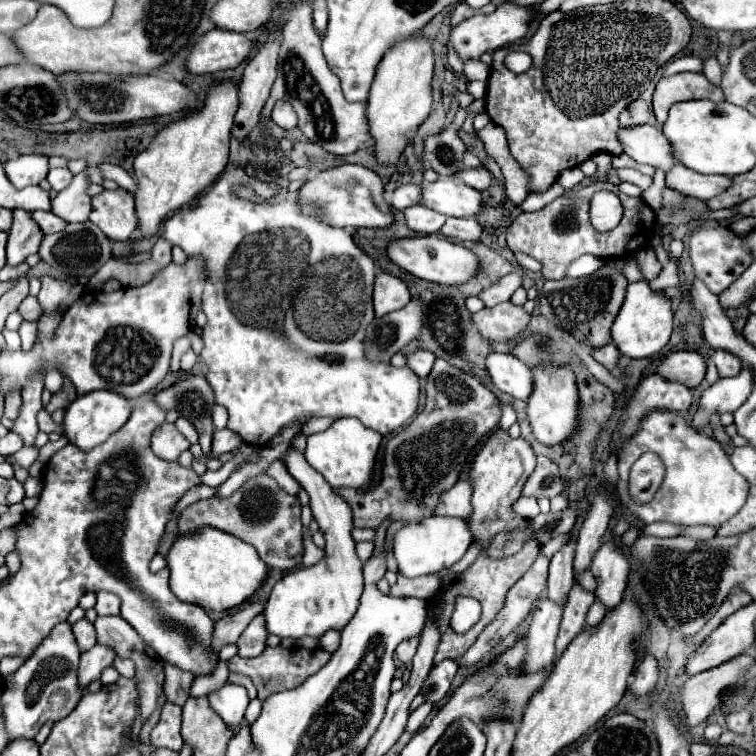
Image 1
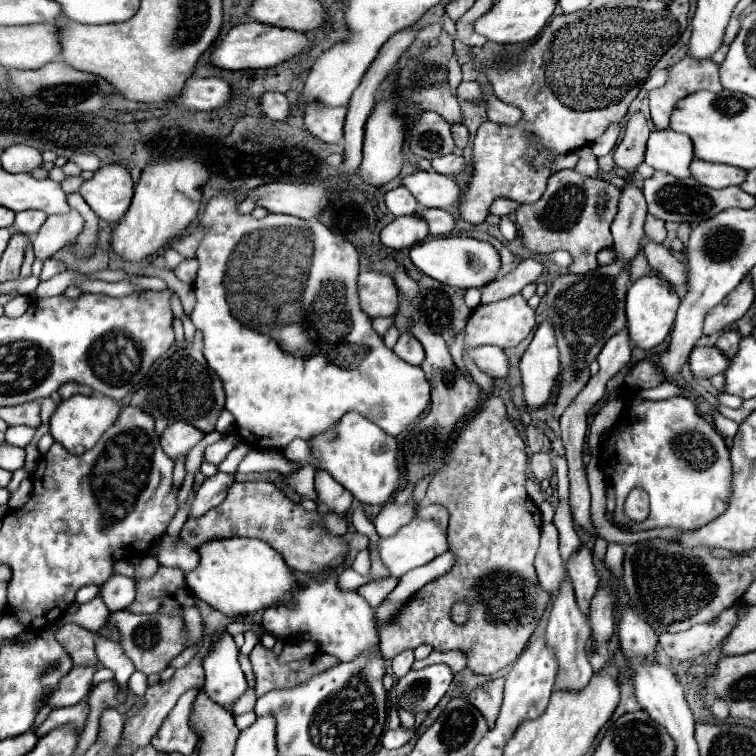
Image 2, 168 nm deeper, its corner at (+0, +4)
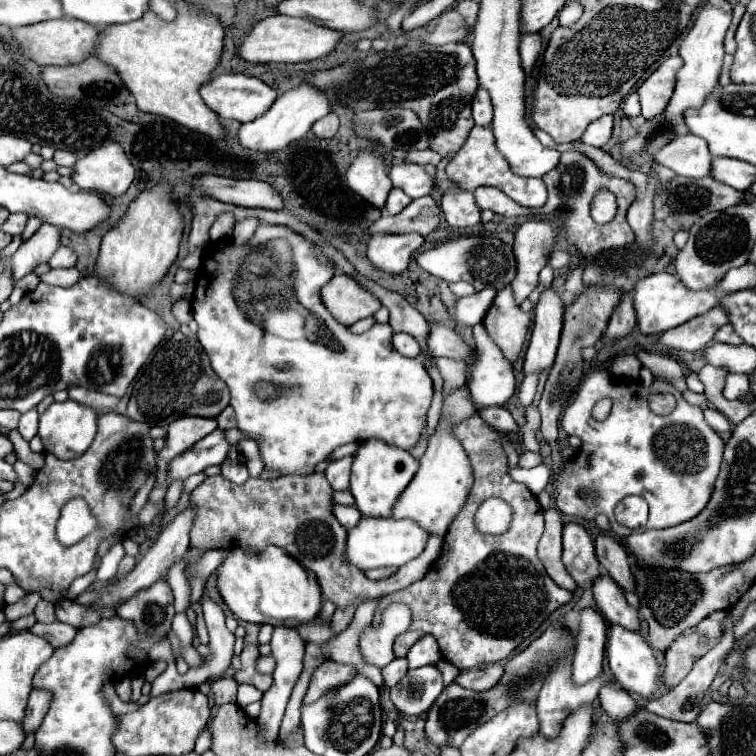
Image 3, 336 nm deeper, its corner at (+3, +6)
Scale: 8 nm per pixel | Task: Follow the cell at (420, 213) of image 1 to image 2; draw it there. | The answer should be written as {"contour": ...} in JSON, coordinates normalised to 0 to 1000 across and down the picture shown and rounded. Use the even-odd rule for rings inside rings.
{"contour":[[[553,283],[526,286],[503,307],[505,323],[513,328],[521,328],[521,331],[545,328],[548,323],[553,323],[563,315],[566,315],[566,296]]]}

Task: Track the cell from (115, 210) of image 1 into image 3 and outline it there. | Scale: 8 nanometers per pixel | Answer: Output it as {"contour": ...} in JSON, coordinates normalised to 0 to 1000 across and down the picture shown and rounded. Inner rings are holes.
{"contour":[[[142,190],[120,198],[97,217],[97,241],[107,251],[128,251],[139,259],[160,259],[179,235],[179,222],[171,214],[160,190]]]}

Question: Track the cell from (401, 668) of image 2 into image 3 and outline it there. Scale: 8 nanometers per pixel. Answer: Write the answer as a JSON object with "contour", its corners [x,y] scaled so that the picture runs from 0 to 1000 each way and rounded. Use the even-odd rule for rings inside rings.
{"contour":[[[525,870],[522,876],[512,878],[512,881],[504,886],[507,902],[517,910],[517,907],[522,907],[522,905],[533,897],[536,889],[538,889],[538,870]]]}

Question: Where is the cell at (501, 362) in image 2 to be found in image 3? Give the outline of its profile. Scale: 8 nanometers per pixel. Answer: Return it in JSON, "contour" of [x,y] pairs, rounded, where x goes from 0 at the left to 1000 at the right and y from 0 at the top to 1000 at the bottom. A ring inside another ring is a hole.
{"contour":[[[570,429],[565,442],[565,460],[573,471],[591,471],[602,476],[618,476],[623,474],[623,460],[610,450],[610,444],[591,431]]]}

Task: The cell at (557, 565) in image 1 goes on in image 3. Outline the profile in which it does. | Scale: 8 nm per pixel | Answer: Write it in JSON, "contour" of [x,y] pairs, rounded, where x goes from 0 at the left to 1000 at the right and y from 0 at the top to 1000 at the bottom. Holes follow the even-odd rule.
{"contour":[[[739,876],[739,881],[729,886],[729,897],[721,899],[710,923],[713,968],[721,976],[734,976],[747,950],[763,937],[782,931],[790,923],[795,907],[800,907],[803,902],[799,896],[791,894],[774,907],[761,907],[755,902],[753,876]]]}

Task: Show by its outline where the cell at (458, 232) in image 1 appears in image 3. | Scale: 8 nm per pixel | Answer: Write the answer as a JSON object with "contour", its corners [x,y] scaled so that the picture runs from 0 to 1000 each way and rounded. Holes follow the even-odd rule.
{"contour":[[[560,259],[546,265],[533,280],[525,286],[504,286],[499,294],[488,299],[488,310],[538,310],[552,307],[565,312],[581,299],[581,272],[570,259]]]}

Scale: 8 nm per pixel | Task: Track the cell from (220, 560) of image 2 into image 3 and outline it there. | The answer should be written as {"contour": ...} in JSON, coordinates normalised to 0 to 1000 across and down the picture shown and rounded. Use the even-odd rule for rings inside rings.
{"contour":[[[356,722],[345,733],[308,725],[306,735],[290,749],[290,783],[313,820],[358,828],[396,828],[411,823],[427,802],[425,775],[414,757],[406,757],[377,728]]]}

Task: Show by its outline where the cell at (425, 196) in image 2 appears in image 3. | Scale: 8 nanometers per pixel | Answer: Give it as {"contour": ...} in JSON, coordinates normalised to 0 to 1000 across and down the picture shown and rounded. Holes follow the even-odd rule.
{"contour":[[[517,217],[517,222],[512,222],[512,230],[520,246],[530,249],[544,262],[565,259],[575,249],[575,238],[565,233],[557,217]]]}

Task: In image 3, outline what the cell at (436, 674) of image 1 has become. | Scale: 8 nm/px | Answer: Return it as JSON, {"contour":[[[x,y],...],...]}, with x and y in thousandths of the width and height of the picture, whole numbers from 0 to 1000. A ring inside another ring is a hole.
{"contour":[[[557,881],[538,886],[536,897],[517,910],[522,937],[536,947],[554,947],[570,937],[586,913],[583,892],[575,881]]]}

